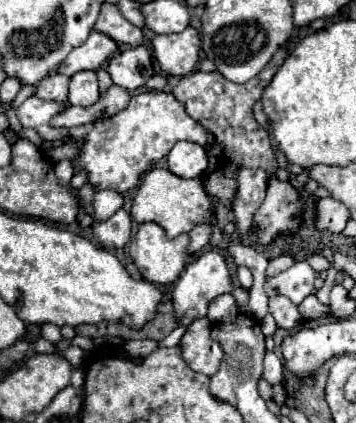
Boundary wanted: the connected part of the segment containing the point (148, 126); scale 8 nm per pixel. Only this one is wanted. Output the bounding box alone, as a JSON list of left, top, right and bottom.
[18,90,214,194]

